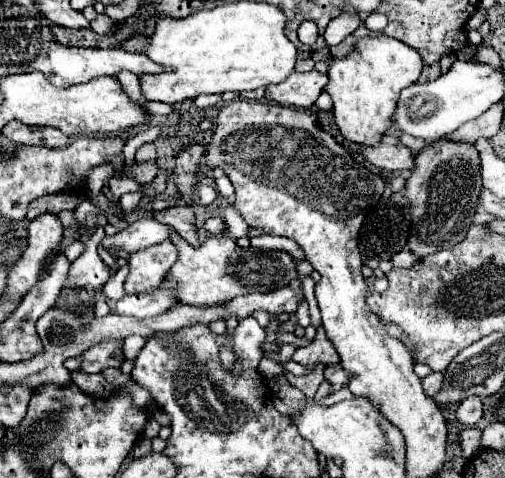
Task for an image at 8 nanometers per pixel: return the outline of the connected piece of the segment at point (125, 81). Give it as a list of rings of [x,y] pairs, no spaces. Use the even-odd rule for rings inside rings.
[[[119,72],[117,78],[119,78],[121,84],[125,86],[125,92],[133,96],[133,100],[145,102],[145,98],[143,98],[143,94],[141,94],[141,88],[139,88],[139,78],[137,78],[133,72]]]

